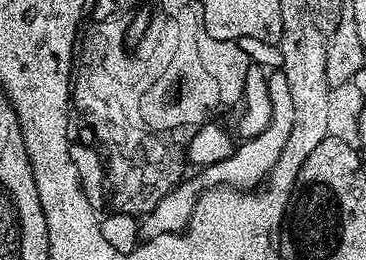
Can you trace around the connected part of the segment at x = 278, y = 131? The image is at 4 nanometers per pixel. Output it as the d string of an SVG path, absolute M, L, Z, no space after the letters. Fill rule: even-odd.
M281 69L271 70L267 77L268 95L271 96L272 119L268 127L252 140L242 141L236 148L230 158L224 161L218 161L216 164L201 166L192 177L187 176L179 181L176 188L164 195L152 211L141 216L140 225L135 228L136 238L141 244L146 244L160 235L176 234L186 223L192 205L195 205L200 199L201 190L207 187L214 187L217 183L227 183L235 185L253 185L265 180L276 163L279 162L281 152L288 143L288 138L292 135L292 126L295 122L295 111L298 108L298 102L292 99L291 87L288 86L288 79L285 72Z

